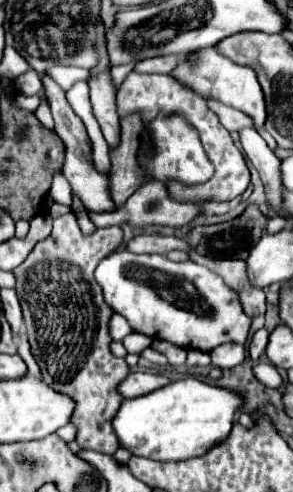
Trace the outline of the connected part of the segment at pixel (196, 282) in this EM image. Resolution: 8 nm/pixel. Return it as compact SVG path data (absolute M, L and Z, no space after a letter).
M122 249L110 253L110 257L104 257L96 267L94 277L102 287L104 301L110 305L110 309L114 309L114 313L126 317L134 333L142 333L152 339L164 339L170 341L172 345L184 349L198 349L198 351L212 351L222 343L230 341L244 343L248 337L252 321L244 315L238 295L224 285L222 277L214 275L202 265L196 265L194 261L174 263L166 255L134 255Z

